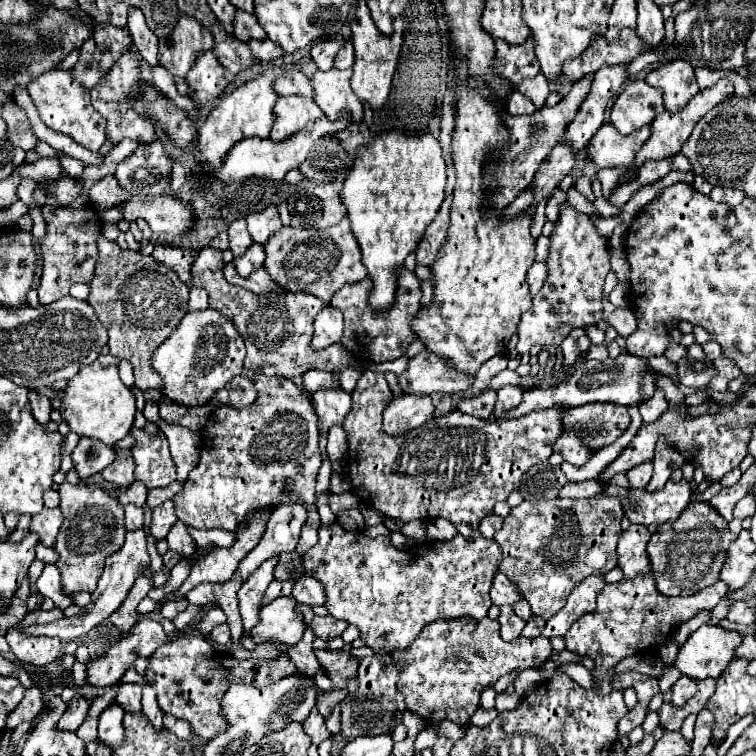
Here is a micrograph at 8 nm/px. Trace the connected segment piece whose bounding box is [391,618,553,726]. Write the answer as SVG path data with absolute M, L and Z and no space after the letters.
M468 618L438 620L425 626L413 640L409 650L391 654L399 670L397 690L405 696L407 710L421 716L429 724L451 720L467 726L473 712L479 708L479 696L509 672L539 668L551 654L551 640L545 636L503 642L499 622L483 618L479 622Z

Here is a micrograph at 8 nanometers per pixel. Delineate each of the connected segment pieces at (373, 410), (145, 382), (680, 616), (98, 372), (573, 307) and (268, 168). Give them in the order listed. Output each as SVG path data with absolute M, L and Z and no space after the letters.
M363 372L351 396L353 406L343 422L343 430L347 432L349 440L351 460L347 468L349 474L353 474L353 484L357 488L365 488L369 502L373 502L373 506L387 518L395 518L401 522L409 522L415 518L447 518L465 538L469 538L469 534L479 528L479 522L493 510L495 502L507 500L507 496L519 488L521 474L525 470L541 460L549 460L555 440L563 434L563 410L539 410L537 414L501 422L481 422L479 418L469 418L467 414L455 410L447 416L431 418L429 422L425 422L417 430L411 430L409 434L403 434L401 438L389 438L387 434L381 434L381 414L391 402L391 388L385 376L379 372Z
M99 238L99 260L95 268L95 276L89 282L89 298L87 302L95 308L97 318L109 332L109 350L111 356L121 360L129 360L135 372L135 386L141 390L161 390L161 378L157 372L149 368L151 354L157 346L165 342L165 338L179 326L183 316L187 314L187 300L189 300L189 286L177 278L177 274L167 268L165 264L157 262L153 256L145 256L141 252L123 252L117 242L109 242Z
M647 574L647 578L633 578L633 580L621 580L617 584L607 584L597 594L597 608L585 616L581 616L565 634L567 650L577 652L581 656L589 656L595 662L593 678L595 678L595 692L605 696L611 692L611 676L613 668L619 660L625 656L633 656L639 652L653 652L657 646L661 646L669 632L673 632L679 624L687 622L701 610L713 610L719 600L727 594L725 582L715 582L713 586L693 594L693 596L677 596L669 598L663 594L657 594L653 574Z
M95 360L89 366L81 366L77 376L67 382L59 412L63 414L63 420L69 424L71 432L79 436L97 438L107 446L115 446L129 434L137 410L135 410L135 396L119 380L117 366L101 366Z
M565 202L561 206L555 230L549 236L547 280L539 294L533 298L533 310L521 316L517 328L519 352L529 352L535 344L553 344L555 348L573 328L585 328L603 320L603 284L609 272L609 246L597 232L587 214L581 214Z
M343 110L335 122L331 122L329 118L319 118L315 122L309 122L303 130L299 130L297 134L293 134L291 138L287 138L283 142L263 140L263 138L255 138L255 136L245 138L241 142L237 142L237 146L233 146L233 150L229 150L229 154L225 156L225 162L221 164L219 170L213 170L213 174L225 182L253 178L253 176L257 176L257 178L261 176L267 180L283 180L291 168L297 168L307 158L315 140L319 140L327 134L337 134L337 132L345 130L349 124L351 124L351 114L349 114L349 110Z

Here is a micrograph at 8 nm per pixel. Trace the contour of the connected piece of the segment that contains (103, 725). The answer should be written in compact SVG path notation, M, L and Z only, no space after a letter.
M111 702L99 714L99 740L101 742L105 742L109 746L117 746L117 742L121 742L121 738L125 736L125 728L121 726L123 714L125 712L115 702Z

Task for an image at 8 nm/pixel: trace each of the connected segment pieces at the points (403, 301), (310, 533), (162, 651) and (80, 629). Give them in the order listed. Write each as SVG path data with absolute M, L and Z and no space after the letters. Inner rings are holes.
M399 268L397 270L397 294L395 294L395 302L389 310L385 312L377 312L369 306L369 292L373 290L373 280L367 276L361 282L343 286L333 298L331 298L331 306L343 312L345 318L345 330L343 330L343 338L341 338L341 346L345 346L345 350L353 352L353 354L369 354L371 362L375 364L389 362L395 358L401 358L405 348L415 340L413 330L409 328L411 318L415 316L417 308L421 308L421 282L419 278L409 272L407 268Z
M261 376L255 380L255 386L259 398L251 406L219 406L207 420L201 440L201 460L175 498L175 512L187 526L235 532L249 512L301 498L309 510L309 518L295 550L303 556L317 544L317 530L321 526L315 508L315 478L321 468L317 414L309 394L289 382L289 378ZM287 480L295 482L293 490L285 490Z
M185 634L173 644L159 646L147 664L145 670L145 682L151 684L157 690L159 706L163 712L173 714L175 718L181 718L191 724L191 730L201 736L203 740L213 738L221 730L225 730L225 718L221 718L221 698L227 692L229 686L234 683L248 684L261 687L261 680L273 680L283 678L289 674L295 674L297 668L287 658L287 654L281 654L279 660L235 660L230 655L215 655L211 646L199 636L199 634ZM221 664L233 664L231 668L225 668Z
M135 530L135 532L127 532L125 536L125 544L123 548L117 552L117 554L111 554L107 560L105 560L105 570L99 578L99 584L97 584L97 590L91 594L91 602L87 604L87 608L83 608L83 612L75 614L75 616L69 616L69 618L61 618L61 620L55 620L55 622L49 622L49 624L29 624L29 626L23 626L19 624L17 628L25 634L25 636L49 636L49 638L59 638L63 644L65 642L71 642L71 640L77 640L81 638L83 634L87 634L91 628L103 624L121 604L123 600L127 598L127 592L131 590L135 578L141 574L141 570L145 566L151 564L151 558L147 554L147 540L145 540L145 532L143 530Z

